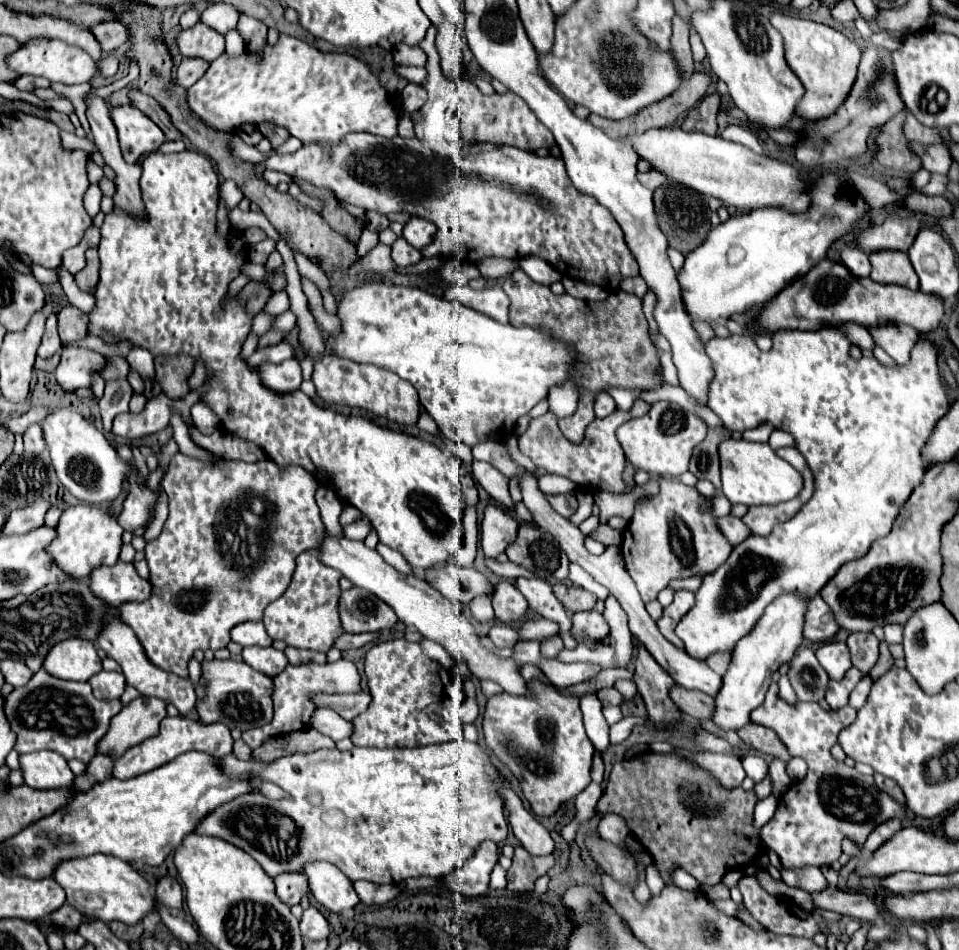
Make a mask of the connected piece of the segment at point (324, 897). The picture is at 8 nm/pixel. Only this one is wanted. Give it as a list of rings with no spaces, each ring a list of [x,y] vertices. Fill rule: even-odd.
[[[307,863],[303,873],[309,879],[309,891],[325,909],[333,913],[343,913],[345,909],[353,909],[361,903],[353,883],[345,879],[345,875],[331,863]]]

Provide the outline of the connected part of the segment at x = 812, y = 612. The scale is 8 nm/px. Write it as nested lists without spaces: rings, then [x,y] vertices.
[[[813,597],[807,605],[803,637],[813,643],[823,643],[831,639],[837,631],[839,627],[833,619],[833,613],[829,611],[829,605],[821,597]]]

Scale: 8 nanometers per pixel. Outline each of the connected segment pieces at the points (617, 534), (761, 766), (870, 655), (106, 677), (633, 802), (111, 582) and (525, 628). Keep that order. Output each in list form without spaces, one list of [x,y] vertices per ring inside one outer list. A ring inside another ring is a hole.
[[[601,523],[589,537],[599,539],[603,545],[619,545],[621,543],[621,531],[609,527],[607,523]]]
[[[746,756],[742,759],[742,765],[748,777],[756,783],[762,781],[768,774],[767,762],[758,756]]]
[[[851,633],[847,637],[851,661],[861,673],[869,673],[879,657],[879,639],[873,633]]]
[[[99,671],[89,679],[93,693],[97,699],[119,699],[125,691],[125,675],[123,673],[109,673],[109,671]]]
[[[647,751],[643,753],[643,765],[643,773],[637,777],[623,777],[623,767],[615,765],[605,791],[597,801],[597,811],[601,815],[615,813],[625,819],[631,835],[647,849],[665,883],[673,883],[671,873],[675,869],[683,869],[693,875],[701,887],[717,885],[723,873],[733,867],[747,865],[751,859],[755,859],[763,843],[759,839],[759,831],[753,829],[753,807],[757,803],[753,791],[743,791],[743,787],[727,791],[719,787],[703,769],[693,767],[679,755]]]
[[[121,561],[113,567],[97,567],[93,577],[89,577],[89,587],[97,597],[115,607],[123,603],[143,603],[151,593],[149,581],[139,577],[135,565]]]
[[[537,619],[537,621],[525,621],[519,629],[519,641],[523,639],[541,639],[545,635],[559,633],[559,623],[551,619]]]

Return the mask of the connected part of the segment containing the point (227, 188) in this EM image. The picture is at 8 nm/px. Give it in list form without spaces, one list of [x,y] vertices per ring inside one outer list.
[[[231,179],[223,181],[223,183],[219,185],[219,199],[225,203],[227,213],[231,213],[231,211],[233,211],[233,207],[243,199],[239,185],[237,185],[235,181],[231,181]]]

